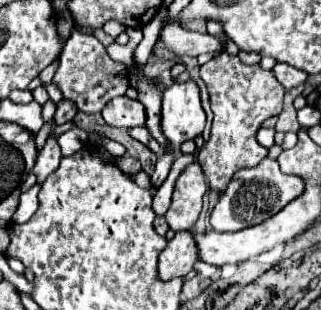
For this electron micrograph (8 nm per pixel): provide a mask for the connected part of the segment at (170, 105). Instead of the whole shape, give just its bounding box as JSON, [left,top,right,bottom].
[152,80,206,188]

